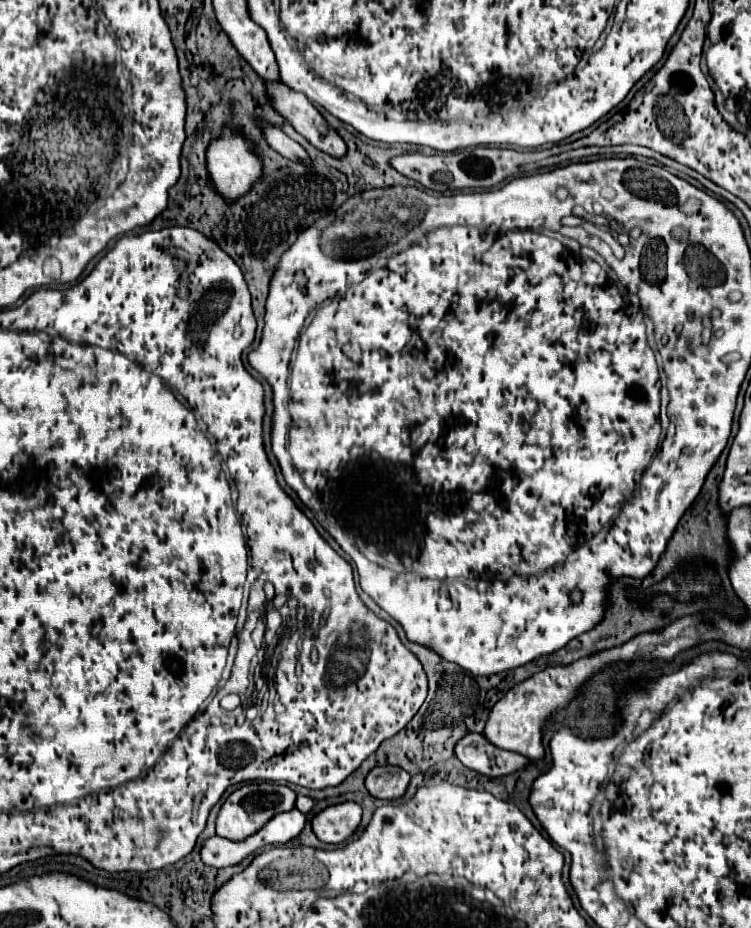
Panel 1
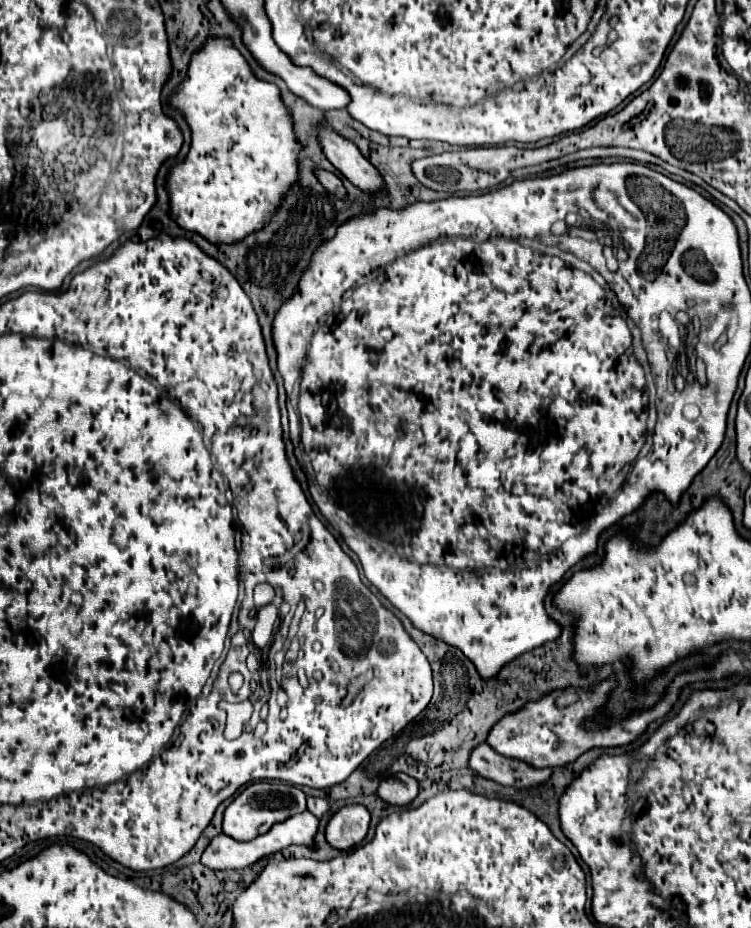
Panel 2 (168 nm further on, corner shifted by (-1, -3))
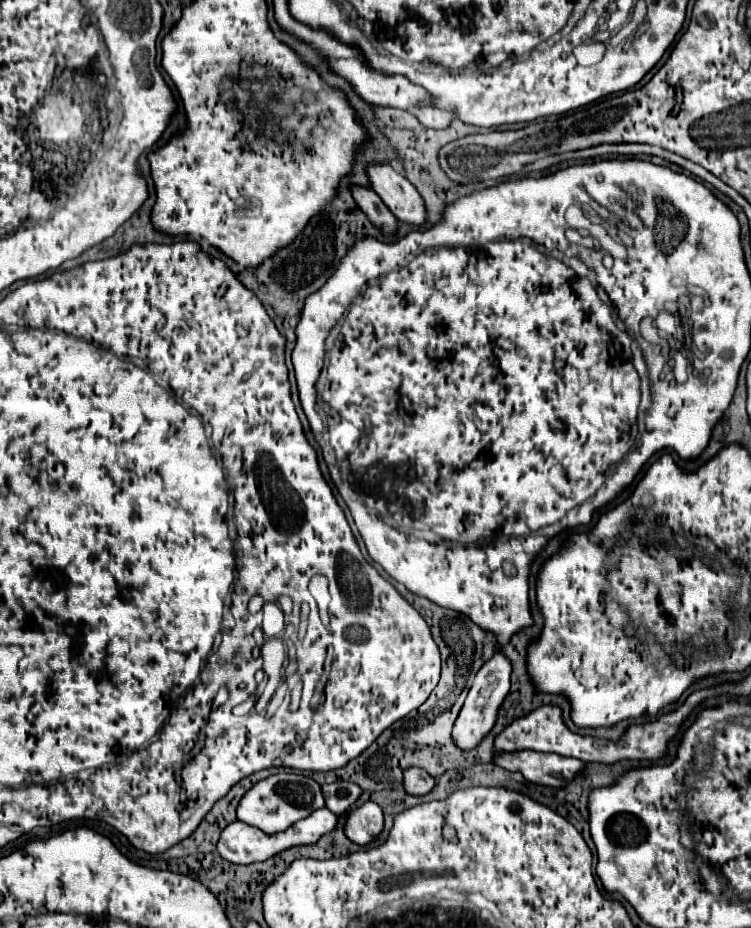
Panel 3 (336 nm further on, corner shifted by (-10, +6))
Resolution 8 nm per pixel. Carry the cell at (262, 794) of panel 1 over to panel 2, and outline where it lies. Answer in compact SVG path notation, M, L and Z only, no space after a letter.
M256 782L244 788L244 792L232 800L232 804L224 812L222 830L234 840L248 842L256 836L266 834L274 824L284 822L286 818L306 810L306 794L292 784L272 784L272 782Z

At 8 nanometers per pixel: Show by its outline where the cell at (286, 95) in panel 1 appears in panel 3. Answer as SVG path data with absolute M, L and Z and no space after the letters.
M369 165L367 169L373 191L383 199L391 213L411 225L423 225L427 219L425 203L419 191L407 181L405 175L397 173L391 165Z

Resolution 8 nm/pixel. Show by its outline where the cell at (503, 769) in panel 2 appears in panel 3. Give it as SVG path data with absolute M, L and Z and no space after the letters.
M539 751L497 753L495 765L507 771L521 771L521 775L527 781L547 787L567 785L585 767L585 763L579 759L561 757L555 753L539 753Z

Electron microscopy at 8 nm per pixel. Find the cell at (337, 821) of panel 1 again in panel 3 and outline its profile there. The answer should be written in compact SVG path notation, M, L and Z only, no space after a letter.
M367 801L349 815L345 823L345 835L353 843L365 847L375 841L375 837L383 831L383 825L383 811L375 803Z

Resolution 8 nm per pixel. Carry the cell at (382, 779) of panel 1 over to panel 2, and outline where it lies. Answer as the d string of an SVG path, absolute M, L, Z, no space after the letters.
M398 776L382 778L376 794L384 802L388 802L388 804L406 806L406 804L410 804L416 798L416 794L418 794L418 782L412 776L404 776L404 782Z

